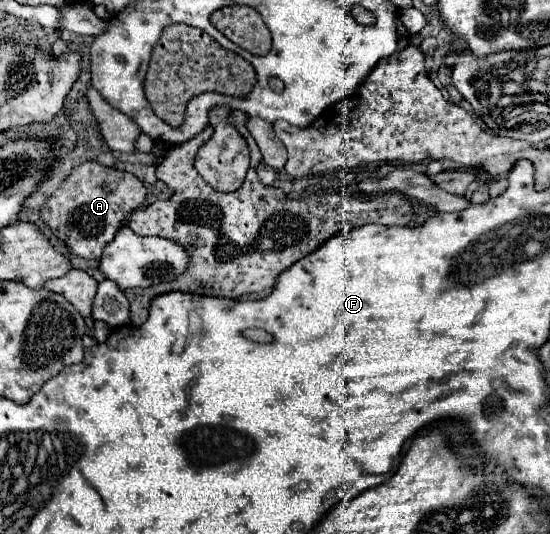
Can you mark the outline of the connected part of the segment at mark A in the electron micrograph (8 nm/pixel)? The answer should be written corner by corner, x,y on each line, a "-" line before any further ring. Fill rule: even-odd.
83,162
75,166
63,184
49,196
41,208
41,218
75,256
99,260
105,244
115,238
123,220
145,202
145,194
143,182
133,174
97,162

